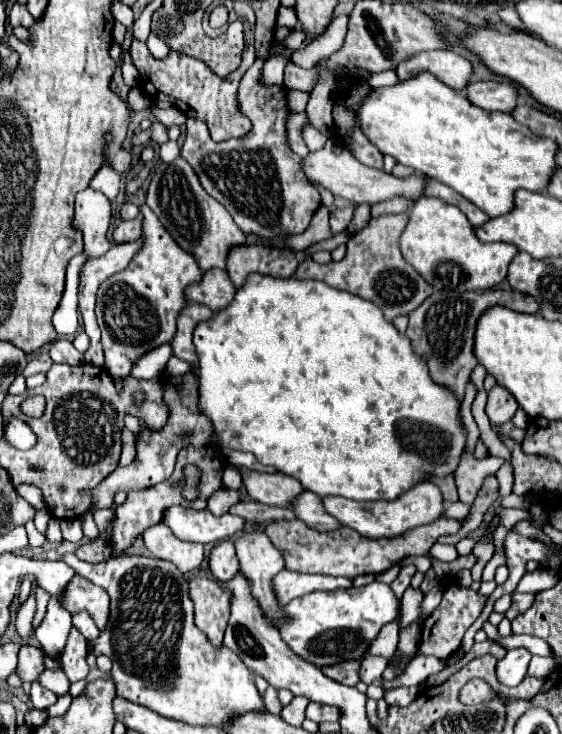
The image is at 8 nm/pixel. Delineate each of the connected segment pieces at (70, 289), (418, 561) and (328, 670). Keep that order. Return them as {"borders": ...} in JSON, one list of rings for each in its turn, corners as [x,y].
{"borders":[[[[79,252],[75,258],[71,258],[69,266],[67,266],[67,286],[61,298],[59,308],[55,310],[53,316],[53,326],[59,334],[59,338],[71,338],[77,332],[79,326],[79,312],[77,312],[77,278],[79,278],[79,270],[85,264],[86,257]]],[[[429,555],[425,556],[409,556],[401,562],[401,566],[405,564],[415,564],[417,571],[426,573],[429,569],[432,568],[432,561]]],[[[345,660],[343,664],[325,666],[325,676],[348,686],[355,686],[359,682],[359,666],[361,660]]]]}

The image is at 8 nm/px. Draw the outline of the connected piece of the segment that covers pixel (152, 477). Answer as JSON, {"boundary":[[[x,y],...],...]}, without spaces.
{"boundary":[[[167,372],[161,374],[161,384],[163,384],[163,400],[169,408],[169,418],[167,424],[159,430],[151,430],[143,420],[139,420],[139,434],[135,436],[135,444],[137,444],[137,456],[135,460],[125,466],[125,468],[117,468],[115,472],[111,472],[111,476],[107,476],[107,480],[103,480],[103,484],[99,484],[99,488],[95,488],[95,492],[91,492],[91,508],[79,518],[81,526],[85,530],[85,536],[89,538],[97,538],[99,530],[93,522],[93,514],[95,510],[101,508],[111,508],[113,506],[113,496],[115,492],[123,490],[141,490],[141,488],[149,488],[155,486],[163,480],[169,480],[175,468],[175,460],[177,454],[181,452],[181,448],[185,446],[207,446],[211,436],[213,436],[213,426],[209,424],[209,420],[205,416],[199,414],[197,410],[197,378],[193,374],[183,374],[183,376],[171,376]]]}

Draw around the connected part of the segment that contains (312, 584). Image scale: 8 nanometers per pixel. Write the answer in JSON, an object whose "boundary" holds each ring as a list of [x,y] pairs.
{"boundary":[[[281,570],[275,580],[275,596],[279,604],[287,604],[293,598],[299,598],[303,594],[311,594],[317,590],[337,590],[337,588],[349,588],[349,578],[335,578],[335,576],[319,576],[319,574],[301,574],[301,572],[289,572]]]}

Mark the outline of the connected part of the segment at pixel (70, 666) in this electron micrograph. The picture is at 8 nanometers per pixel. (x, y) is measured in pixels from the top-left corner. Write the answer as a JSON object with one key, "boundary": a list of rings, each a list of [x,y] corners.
{"boundary":[[[73,628],[67,640],[67,646],[59,656],[63,672],[67,674],[69,682],[77,682],[87,676],[89,666],[85,662],[85,656],[87,656],[87,640]]]}

